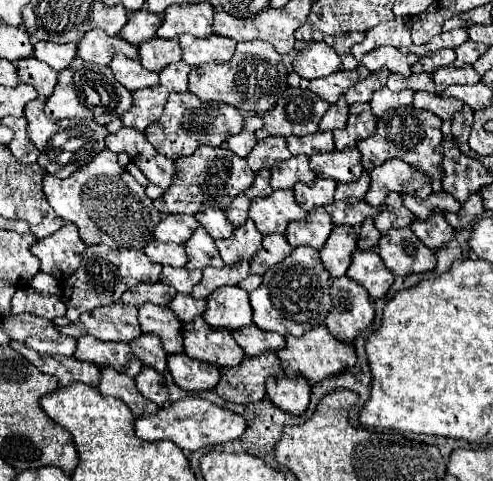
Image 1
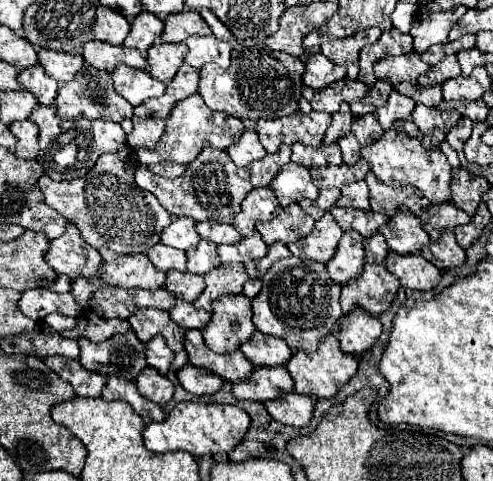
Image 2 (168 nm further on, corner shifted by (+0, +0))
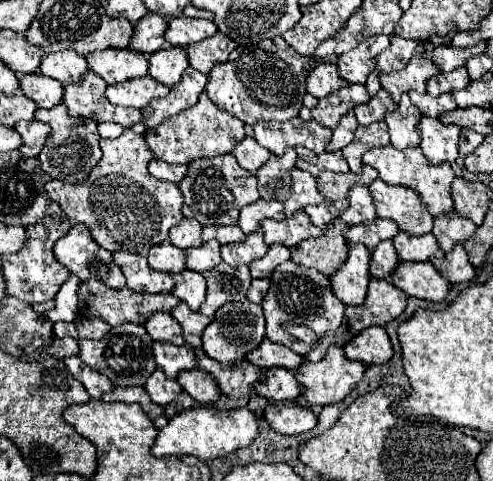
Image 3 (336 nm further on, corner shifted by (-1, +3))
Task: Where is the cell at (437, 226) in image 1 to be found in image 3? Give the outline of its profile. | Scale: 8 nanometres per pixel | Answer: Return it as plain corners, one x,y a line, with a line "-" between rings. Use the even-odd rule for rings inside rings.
457,243
453,251
445,253
441,259
431,257
431,263
449,283
467,283
475,277
475,267
467,261
467,251
461,243

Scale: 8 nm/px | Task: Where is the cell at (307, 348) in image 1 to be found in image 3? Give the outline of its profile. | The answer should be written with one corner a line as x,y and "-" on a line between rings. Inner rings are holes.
333,345
327,349
325,357
317,363
305,359
305,363
301,363
301,367
295,369
295,377
299,381
299,385
303,387
303,399
311,405
311,407
323,407
323,405
331,405
331,403
339,403
343,397
349,395
349,391
355,387
355,383
363,377
365,373
365,365
359,361
349,361
345,359
345,353
341,347

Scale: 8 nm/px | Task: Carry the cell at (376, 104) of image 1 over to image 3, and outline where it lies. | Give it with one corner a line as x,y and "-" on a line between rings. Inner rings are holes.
407,93
401,95
397,109
385,113
385,123
389,127
391,143
397,149
419,145
419,133
415,129
419,119
421,119
421,111
417,111
417,107
413,107

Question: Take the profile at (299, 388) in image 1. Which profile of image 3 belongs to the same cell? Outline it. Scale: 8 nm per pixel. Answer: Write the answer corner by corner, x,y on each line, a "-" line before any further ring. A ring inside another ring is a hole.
297,401
269,403
265,407
265,421
283,435
305,433
317,425
317,417
311,407
303,407

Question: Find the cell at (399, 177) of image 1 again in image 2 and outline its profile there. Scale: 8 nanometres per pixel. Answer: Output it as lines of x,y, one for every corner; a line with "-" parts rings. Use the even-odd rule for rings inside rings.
372,172
366,176
366,184
370,188
370,206
374,212
392,216
396,210
406,208
408,212
420,216
430,206
430,202
424,198
424,194
420,194
420,190
416,190
416,186
394,188
380,182

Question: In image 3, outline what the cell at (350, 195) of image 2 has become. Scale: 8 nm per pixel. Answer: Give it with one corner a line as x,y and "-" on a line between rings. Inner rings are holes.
355,185
349,189
349,207
343,209
339,217
349,225
365,223
365,221
371,221
377,217
371,193
365,185

